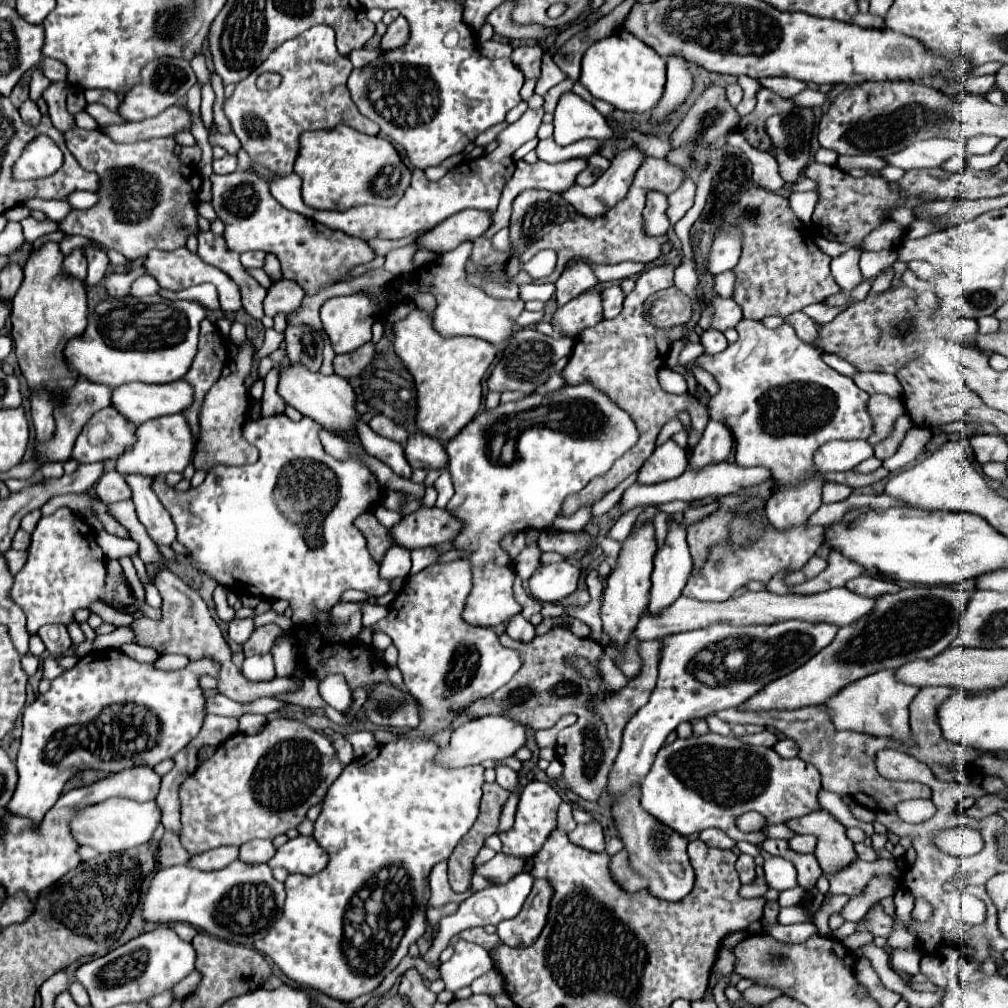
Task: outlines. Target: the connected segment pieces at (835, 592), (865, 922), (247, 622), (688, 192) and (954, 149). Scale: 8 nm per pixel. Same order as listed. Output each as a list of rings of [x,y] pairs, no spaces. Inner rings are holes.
[[[833,588],[827,592],[817,592],[817,594],[773,594],[773,592],[745,592],[741,596],[733,596],[725,602],[701,602],[695,598],[681,596],[665,614],[659,614],[653,618],[649,612],[643,614],[637,630],[633,632],[637,640],[657,640],[665,638],[669,634],[677,632],[687,632],[687,630],[697,630],[701,626],[709,626],[713,622],[733,622],[735,626],[745,626],[745,624],[773,624],[781,620],[809,620],[809,622],[833,622],[837,626],[851,624],[865,614],[869,614],[875,606],[877,598],[867,598],[861,594],[853,594],[847,588]]]
[[[875,904],[875,906],[867,912],[867,918],[861,920],[859,930],[869,930],[869,932],[873,932],[875,936],[887,938],[887,936],[891,934],[893,926],[895,926],[895,920],[893,920],[891,916],[887,916],[879,904]]]
[[[253,618],[233,620],[233,622],[229,624],[229,638],[235,640],[237,644],[245,644],[253,632],[255,632],[255,622],[253,622]]]
[[[687,178],[679,190],[675,190],[671,196],[669,196],[669,220],[671,224],[677,224],[685,212],[693,206],[693,200],[695,200],[695,188],[697,188],[697,182],[693,178]]]
[[[931,138],[923,142],[913,142],[905,150],[889,156],[891,166],[899,166],[903,170],[909,168],[925,168],[925,166],[939,166],[941,162],[949,160],[951,156],[961,156],[963,160],[969,158],[967,144],[963,140],[951,138]]]

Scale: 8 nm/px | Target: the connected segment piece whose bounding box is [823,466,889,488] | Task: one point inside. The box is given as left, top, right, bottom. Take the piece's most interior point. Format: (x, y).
(854, 479)

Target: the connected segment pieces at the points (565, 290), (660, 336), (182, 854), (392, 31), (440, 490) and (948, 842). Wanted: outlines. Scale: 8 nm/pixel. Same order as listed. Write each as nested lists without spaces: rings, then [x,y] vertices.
[[[579,262],[569,266],[555,282],[557,306],[563,306],[565,302],[577,298],[581,292],[594,288],[598,283],[599,281],[588,264]]]
[[[655,264],[647,270],[643,270],[637,278],[635,290],[625,300],[623,312],[613,320],[603,320],[597,326],[585,328],[577,336],[573,356],[571,356],[569,364],[563,368],[563,376],[565,376],[567,384],[581,384],[581,382],[589,380],[599,390],[605,390],[609,394],[609,398],[613,398],[623,410],[627,410],[631,414],[631,418],[635,420],[635,424],[641,432],[641,438],[631,450],[625,452],[625,456],[621,456],[613,464],[613,468],[605,476],[589,482],[589,486],[585,486],[585,490],[581,490],[581,494],[569,496],[565,500],[565,506],[563,506],[563,516],[575,514],[577,508],[591,504],[601,494],[613,490],[631,472],[639,470],[641,464],[651,456],[651,452],[655,448],[655,440],[657,440],[661,428],[665,426],[665,422],[669,422],[671,418],[677,418],[679,412],[687,412],[689,418],[691,418],[691,424],[685,428],[687,434],[689,434],[689,450],[699,442],[699,438],[701,438],[701,434],[703,434],[703,430],[709,422],[707,408],[695,396],[691,396],[691,394],[675,396],[675,394],[665,392],[659,386],[659,370],[665,364],[663,360],[669,354],[669,346],[675,340],[681,340],[683,330],[687,330],[687,326],[659,328],[645,318],[643,304],[651,294],[673,286],[673,270],[675,270],[675,264]]]
[[[165,832],[159,850],[157,850],[157,862],[167,868],[167,866],[175,866],[175,864],[189,864],[189,852],[181,846],[179,838],[173,832]]]
[[[399,16],[385,32],[385,36],[381,38],[381,48],[383,50],[393,50],[393,48],[399,48],[403,46],[405,42],[409,40],[409,22]]]
[[[443,468],[441,470],[441,476],[435,480],[435,484],[433,484],[433,488],[437,490],[437,508],[445,508],[447,506],[447,502],[451,500],[451,496],[453,496],[453,484],[451,484],[451,476],[449,476],[449,472]]]
[[[951,828],[943,830],[935,836],[935,844],[939,850],[955,856],[971,856],[977,854],[983,846],[981,834],[971,828]]]

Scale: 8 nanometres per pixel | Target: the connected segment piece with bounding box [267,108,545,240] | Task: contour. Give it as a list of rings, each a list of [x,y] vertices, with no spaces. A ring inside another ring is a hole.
[[[529,108],[515,124],[511,124],[503,132],[499,132],[499,136],[497,136],[499,146],[491,154],[475,158],[475,160],[461,162],[459,166],[451,168],[437,182],[427,180],[423,170],[415,170],[409,188],[405,190],[399,204],[393,206],[393,208],[357,206],[357,208],[349,208],[345,212],[329,212],[329,210],[309,208],[301,198],[301,178],[295,172],[291,172],[287,176],[277,176],[277,174],[269,172],[267,178],[271,178],[271,194],[287,210],[299,212],[307,218],[313,218],[315,222],[321,222],[321,224],[325,224],[333,230],[341,230],[349,236],[355,236],[355,238],[361,238],[361,240],[373,240],[373,238],[399,240],[399,238],[405,238],[405,236],[409,236],[417,230],[429,230],[429,228],[437,226],[439,222],[443,222],[445,218],[449,218],[449,216],[453,216],[453,214],[457,214],[465,208],[477,208],[477,210],[493,212],[497,208],[497,202],[501,198],[501,190],[503,190],[505,182],[513,176],[513,170],[515,170],[513,152],[519,146],[523,146],[527,140],[537,136],[543,114],[545,114],[543,108],[539,108],[539,110]]]

